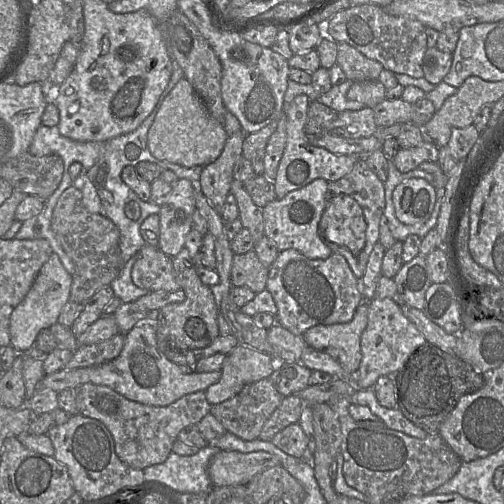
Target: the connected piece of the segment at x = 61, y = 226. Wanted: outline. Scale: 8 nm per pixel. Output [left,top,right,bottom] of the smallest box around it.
[51,186,125,328]

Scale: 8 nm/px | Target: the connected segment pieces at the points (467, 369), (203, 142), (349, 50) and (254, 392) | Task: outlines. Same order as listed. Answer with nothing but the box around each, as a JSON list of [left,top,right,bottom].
[[397,342,485,434],[147,78,227,168],[337,42,384,81],[212,378,283,440]]

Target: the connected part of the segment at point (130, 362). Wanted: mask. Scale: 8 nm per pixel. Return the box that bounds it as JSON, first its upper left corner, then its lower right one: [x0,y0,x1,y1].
[38,322,222,406]

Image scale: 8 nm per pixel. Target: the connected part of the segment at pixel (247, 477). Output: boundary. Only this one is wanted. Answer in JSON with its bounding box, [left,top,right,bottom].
[208,450,279,487]

